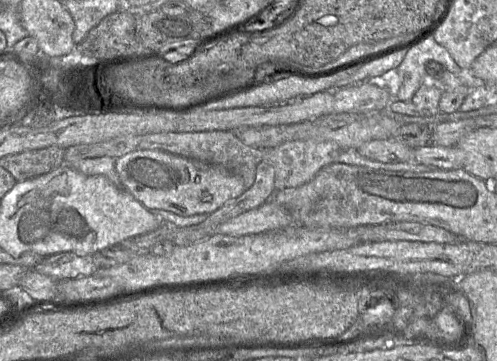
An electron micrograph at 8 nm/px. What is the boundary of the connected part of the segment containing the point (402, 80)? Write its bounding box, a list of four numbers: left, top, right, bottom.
[379,36,463,102]

